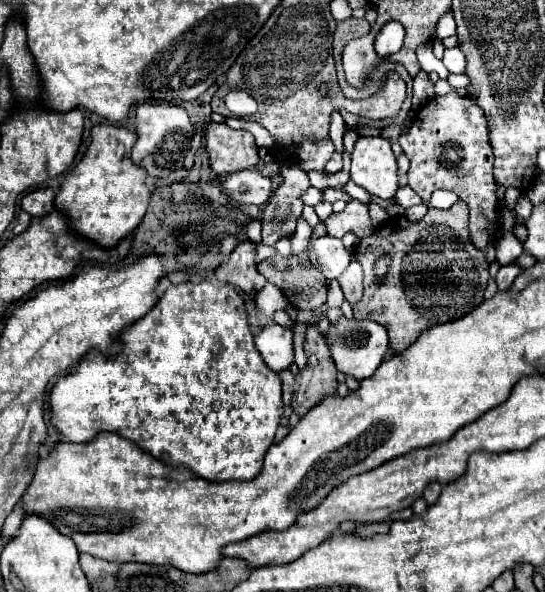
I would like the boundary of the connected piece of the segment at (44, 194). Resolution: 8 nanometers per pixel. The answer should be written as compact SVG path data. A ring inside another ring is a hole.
M51 188L33 190L21 200L21 208L31 216L41 218L55 208L55 192Z

